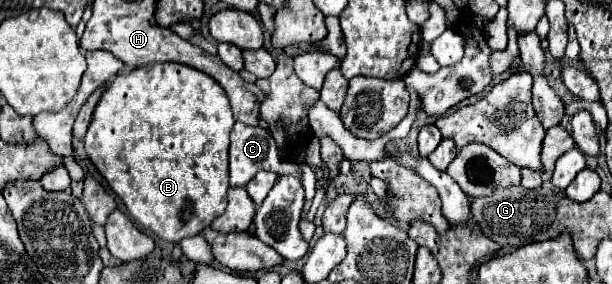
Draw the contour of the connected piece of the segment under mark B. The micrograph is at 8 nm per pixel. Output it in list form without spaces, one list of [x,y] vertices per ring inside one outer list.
[[[153,64],[115,76],[95,108],[85,134],[85,150],[109,188],[123,200],[135,222],[157,234],[161,240],[177,244],[183,238],[199,234],[227,208],[227,158],[233,124],[229,98],[211,76],[183,64]]]

